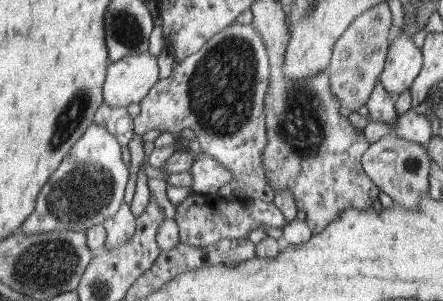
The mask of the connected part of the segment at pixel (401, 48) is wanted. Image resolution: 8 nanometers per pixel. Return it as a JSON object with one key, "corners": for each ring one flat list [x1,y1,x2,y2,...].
{"corners":[[394,35,389,40,387,57,381,71,380,81,394,96,409,91,425,63,422,49,414,43,413,37]]}

